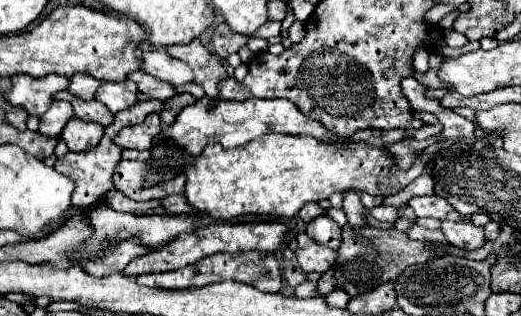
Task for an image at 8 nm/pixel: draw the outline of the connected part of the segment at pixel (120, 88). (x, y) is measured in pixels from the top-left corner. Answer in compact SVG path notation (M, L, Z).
M128 79L120 81L120 83L102 83L100 89L96 91L94 99L104 103L112 113L118 113L138 101L136 99L136 85Z

